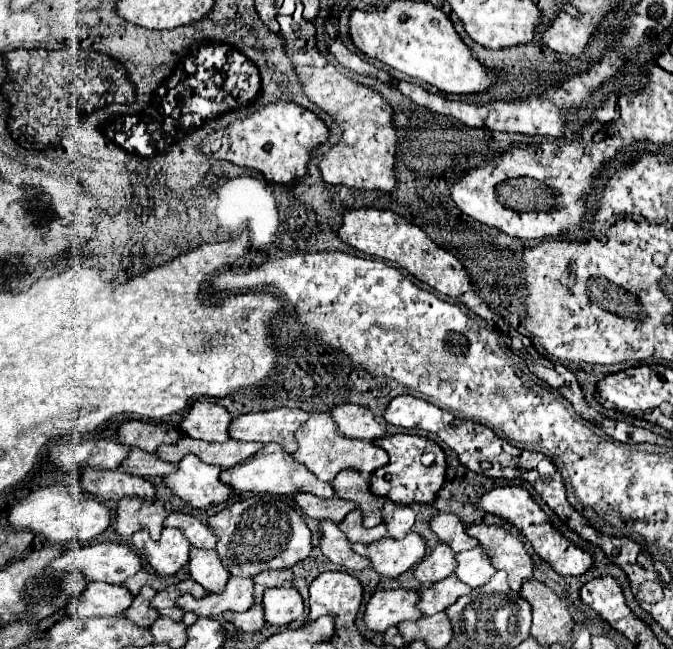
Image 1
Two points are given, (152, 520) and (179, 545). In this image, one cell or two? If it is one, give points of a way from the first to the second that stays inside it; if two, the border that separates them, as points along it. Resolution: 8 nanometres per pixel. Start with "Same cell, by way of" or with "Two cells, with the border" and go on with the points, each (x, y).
Two cells, with the border (130, 541), (134, 533), (143, 530), (147, 530), (152, 539), (158, 540), (161, 537), (163, 528)

